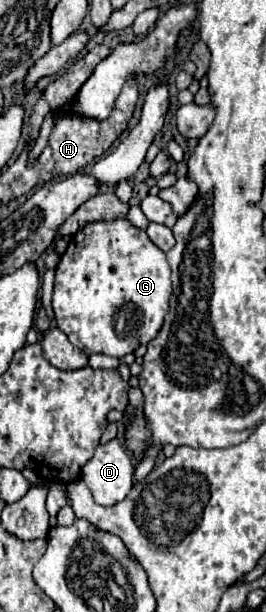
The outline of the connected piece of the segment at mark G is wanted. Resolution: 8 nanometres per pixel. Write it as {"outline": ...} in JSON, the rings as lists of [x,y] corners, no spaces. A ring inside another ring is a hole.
{"outline":[[[126,218],[104,220],[86,224],[70,238],[68,248],[56,268],[52,310],[58,328],[84,354],[106,354],[122,358],[126,354],[132,354],[138,346],[148,344],[156,338],[164,320],[164,312],[168,310],[170,294],[172,282],[166,254],[148,238],[146,230],[136,228]]]}

